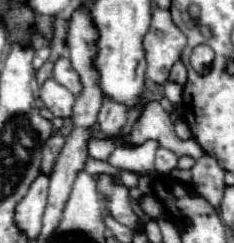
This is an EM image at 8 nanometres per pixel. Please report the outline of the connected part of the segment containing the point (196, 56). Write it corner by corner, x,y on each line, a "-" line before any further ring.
207,45
195,47
195,51
191,53
193,69
199,71
199,75
207,75
207,67
211,67
211,63
213,63
213,51

